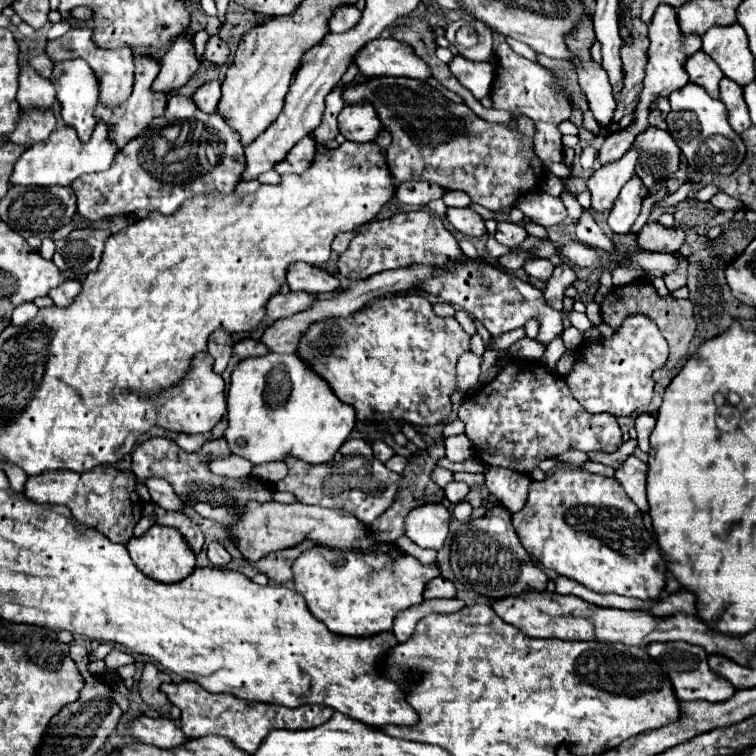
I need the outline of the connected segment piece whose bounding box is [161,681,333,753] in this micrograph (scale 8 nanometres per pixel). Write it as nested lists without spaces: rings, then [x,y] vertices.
[[[181,681],[181,683],[163,683],[161,691],[167,695],[169,703],[181,709],[181,731],[195,739],[205,735],[221,735],[227,737],[235,747],[253,753],[261,745],[263,737],[271,729],[311,729],[327,719],[331,719],[331,709],[323,705],[301,705],[295,709],[269,705],[269,703],[255,703],[255,701],[241,701],[233,695],[213,695],[195,683]]]

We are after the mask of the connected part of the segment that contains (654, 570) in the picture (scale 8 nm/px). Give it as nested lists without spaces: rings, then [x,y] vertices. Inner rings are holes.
[[[559,467],[555,473],[547,475],[543,481],[531,481],[529,485],[529,495],[527,495],[527,503],[521,511],[513,513],[513,527],[525,547],[525,551],[529,555],[533,555],[545,569],[555,571],[557,575],[563,575],[567,579],[573,579],[581,585],[585,585],[591,591],[597,593],[617,593],[617,595],[625,595],[625,597],[637,597],[637,599],[657,599],[665,587],[665,561],[659,555],[659,547],[657,541],[653,539],[653,535],[645,529],[643,519],[641,519],[641,511],[637,509],[637,505],[625,495],[625,491],[621,491],[621,487],[617,487],[617,481],[611,477],[603,477],[603,475],[595,475],[595,473],[587,473],[581,469],[567,469],[567,467]]]

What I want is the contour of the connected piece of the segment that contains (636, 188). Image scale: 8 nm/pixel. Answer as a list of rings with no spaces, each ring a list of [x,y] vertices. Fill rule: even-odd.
[[[633,175],[621,189],[621,193],[615,199],[613,209],[609,213],[607,223],[613,233],[617,233],[621,237],[627,237],[631,233],[633,223],[641,211],[641,201],[645,197],[647,197],[647,187],[643,187],[641,179],[637,175]]]

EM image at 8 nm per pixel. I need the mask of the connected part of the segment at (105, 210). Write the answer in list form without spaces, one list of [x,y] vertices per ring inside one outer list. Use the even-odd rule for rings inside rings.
[[[173,95],[167,103],[165,115],[153,119],[141,137],[133,139],[125,151],[117,153],[113,165],[107,171],[81,175],[81,179],[77,179],[71,187],[77,197],[77,211],[91,221],[111,219],[119,215],[127,217],[139,209],[173,215],[181,209],[185,199],[191,199],[199,193],[233,193],[235,185],[241,181],[241,167],[245,167],[243,161],[243,147],[237,143],[237,135],[229,131],[229,125],[219,115],[203,113],[191,97]]]

